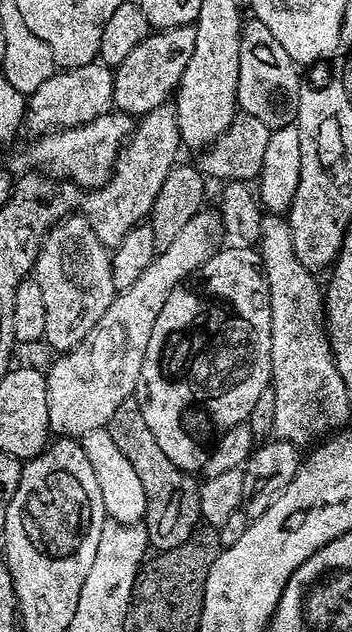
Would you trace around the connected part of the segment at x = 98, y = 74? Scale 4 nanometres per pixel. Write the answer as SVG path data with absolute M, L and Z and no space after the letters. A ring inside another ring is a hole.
M101 60L79 65L75 69L62 69L56 72L30 95L27 113L28 127L45 132L56 128L83 125L108 113L114 107L113 78L112 67Z

